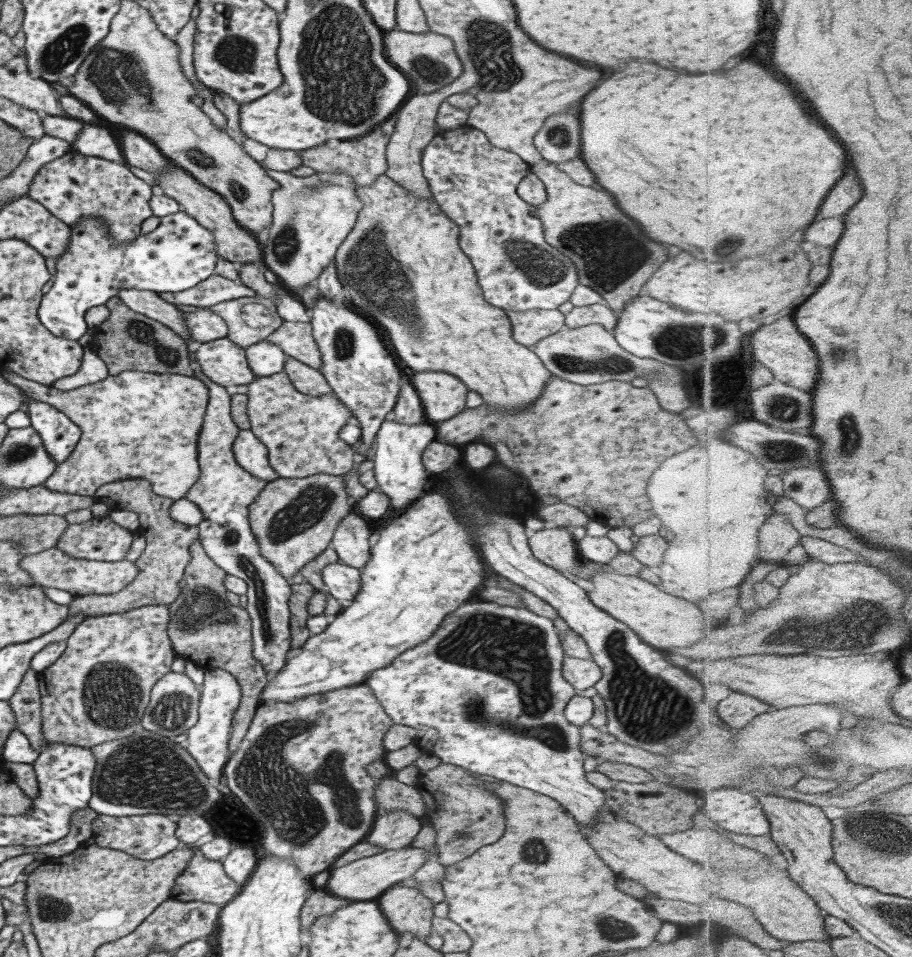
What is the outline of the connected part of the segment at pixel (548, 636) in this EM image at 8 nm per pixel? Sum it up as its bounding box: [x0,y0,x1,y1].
[364,598,607,831]

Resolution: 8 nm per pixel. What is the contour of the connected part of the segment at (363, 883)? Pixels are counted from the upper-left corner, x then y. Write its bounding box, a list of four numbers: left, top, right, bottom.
[324,846,429,901]

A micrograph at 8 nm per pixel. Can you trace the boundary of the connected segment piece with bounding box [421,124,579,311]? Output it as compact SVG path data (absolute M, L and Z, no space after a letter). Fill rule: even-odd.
M469 124L464 125L457 130L441 131L438 132L434 139L424 147L422 151L421 167L423 170L423 175L429 184L429 189L432 193L432 198L440 206L440 210L448 215L449 219L452 219L453 223L456 223L459 228L459 246L462 247L464 254L468 256L473 264L473 267L477 270L479 287L483 290L484 298L488 304L502 308L506 310L534 310L536 308L544 310L554 310L557 309L561 304L568 302L575 288L579 285L579 276L575 264L569 259L568 256L562 254L556 247L548 244L545 240L544 229L537 215L538 210L536 207L532 207L530 204L524 202L520 199L517 193L517 186L520 181L528 176L528 173L532 172L532 166L527 162L524 162L514 152L508 152L501 148L496 148L488 141L488 138L484 135L484 132L476 130L476 128L471 128Z

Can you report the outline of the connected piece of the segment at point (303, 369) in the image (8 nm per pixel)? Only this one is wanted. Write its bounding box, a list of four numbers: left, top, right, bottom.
[283,357,333,396]

